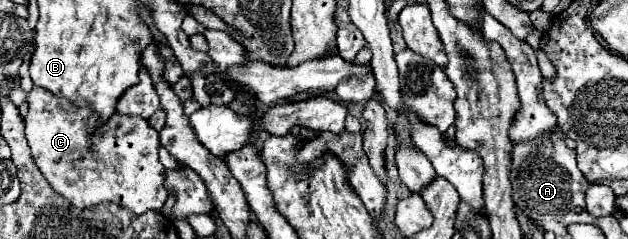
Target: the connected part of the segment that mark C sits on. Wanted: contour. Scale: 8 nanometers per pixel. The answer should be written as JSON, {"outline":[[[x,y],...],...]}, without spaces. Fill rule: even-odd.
{"outline":[[[43,89],[29,93],[29,113],[25,117],[27,141],[39,171],[59,195],[81,209],[113,201],[137,215],[149,209],[159,211],[169,195],[165,187],[165,167],[159,163],[159,133],[143,117],[115,113],[105,127],[97,129],[91,155],[89,149],[85,149],[91,127],[93,121],[89,121],[85,109],[69,109],[61,97],[53,97]]]}

